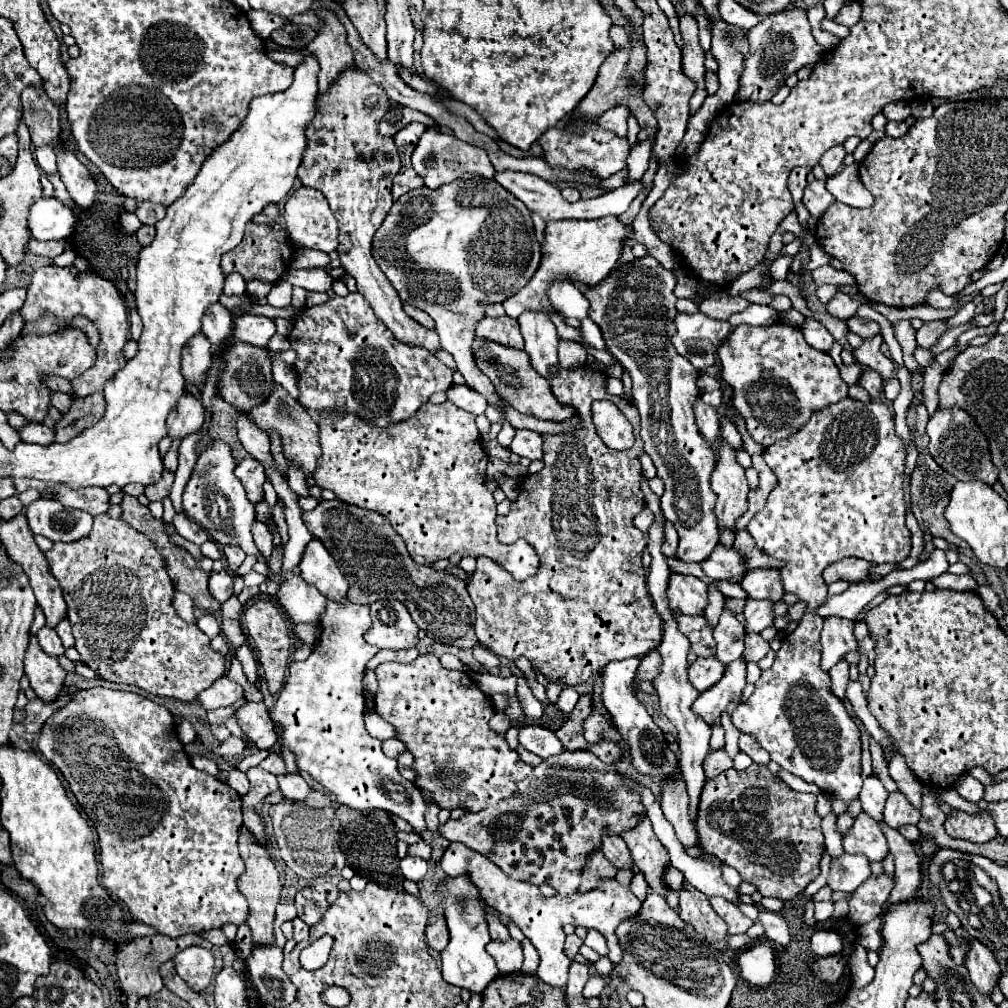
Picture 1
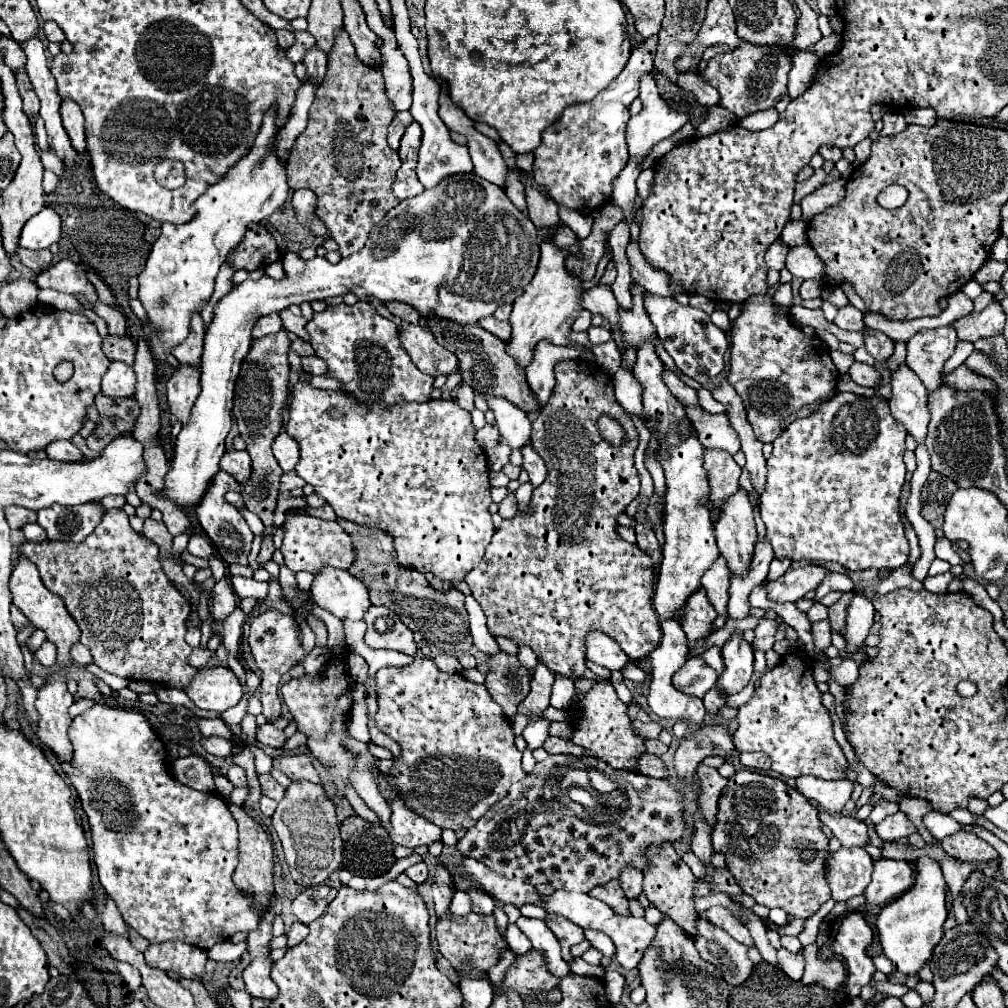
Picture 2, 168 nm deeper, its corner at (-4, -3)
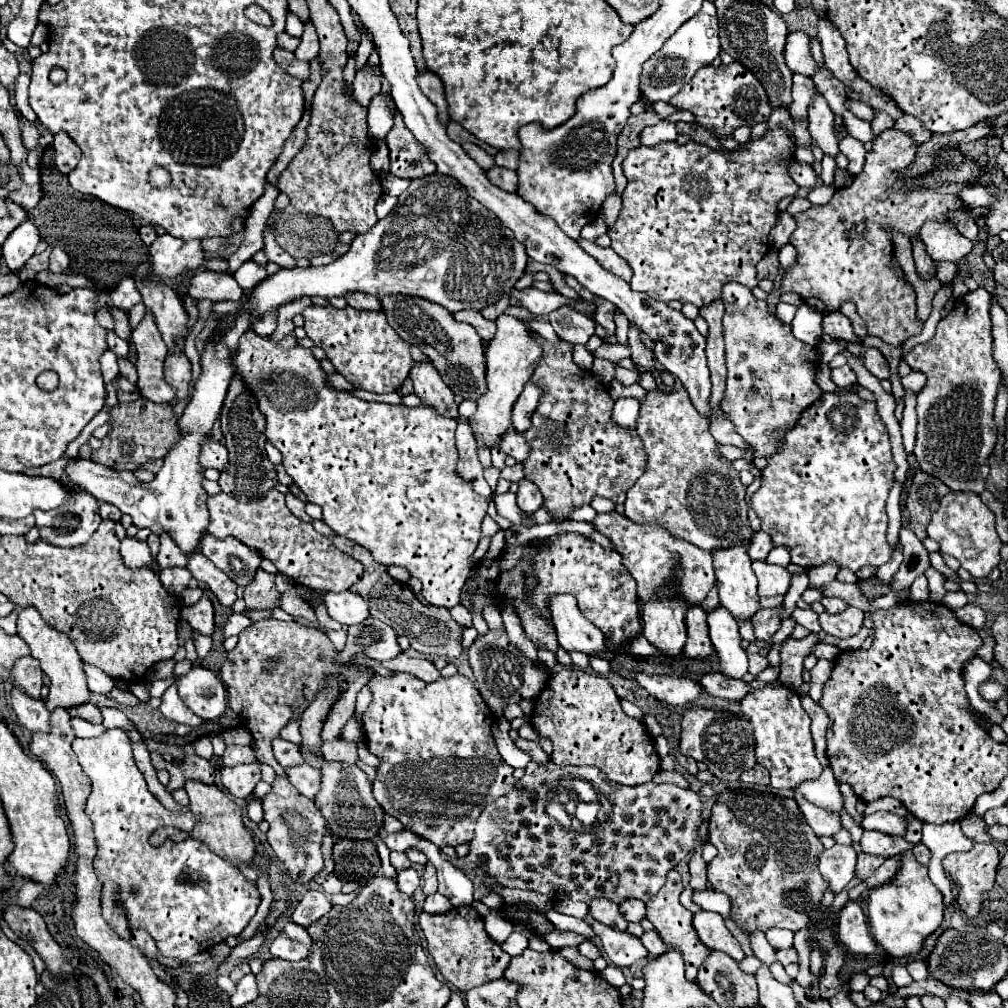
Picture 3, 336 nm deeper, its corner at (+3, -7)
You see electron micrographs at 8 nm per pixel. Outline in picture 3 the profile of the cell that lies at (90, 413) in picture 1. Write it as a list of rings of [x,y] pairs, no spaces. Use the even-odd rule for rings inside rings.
[[[147,398],[135,402],[119,402],[109,410],[109,434],[101,440],[101,448],[93,450],[91,460],[111,466],[115,470],[135,470],[139,464],[163,458],[169,452],[169,444],[177,440],[177,418],[171,404],[157,404]]]

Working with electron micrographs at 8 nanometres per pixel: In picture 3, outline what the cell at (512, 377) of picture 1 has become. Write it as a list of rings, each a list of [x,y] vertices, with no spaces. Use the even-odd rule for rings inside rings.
[[[387,296],[381,298],[383,302],[383,314],[387,316],[389,324],[401,334],[401,338],[413,346],[417,346],[439,370],[445,384],[463,398],[479,400],[487,392],[485,372],[487,372],[487,360],[485,360],[485,346],[481,336],[471,324],[457,322],[453,314],[439,304],[417,300],[411,296]]]

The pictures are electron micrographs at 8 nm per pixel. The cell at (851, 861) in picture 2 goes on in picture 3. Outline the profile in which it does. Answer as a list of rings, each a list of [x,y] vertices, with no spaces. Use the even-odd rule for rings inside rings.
[[[833,846],[829,850],[823,850],[819,858],[819,872],[829,882],[829,890],[833,894],[839,894],[847,888],[851,878],[855,876],[857,866],[857,854],[853,846]]]

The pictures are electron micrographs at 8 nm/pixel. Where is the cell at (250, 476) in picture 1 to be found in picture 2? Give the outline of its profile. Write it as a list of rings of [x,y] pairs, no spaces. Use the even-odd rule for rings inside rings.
[[[228,450],[224,452],[224,456],[220,458],[220,468],[228,474],[232,474],[236,480],[248,480],[252,466],[250,466],[250,456],[248,452],[240,452],[240,450]]]

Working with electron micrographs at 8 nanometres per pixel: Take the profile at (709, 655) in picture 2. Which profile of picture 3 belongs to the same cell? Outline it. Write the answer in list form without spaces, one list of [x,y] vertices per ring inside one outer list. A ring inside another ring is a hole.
[[[709,672],[701,678],[701,686],[711,694],[727,700],[741,700],[749,692],[749,684],[745,680],[729,680],[721,676],[721,672]]]

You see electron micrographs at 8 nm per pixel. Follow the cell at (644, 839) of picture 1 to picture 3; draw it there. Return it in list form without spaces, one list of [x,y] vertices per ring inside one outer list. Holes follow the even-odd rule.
[[[671,870],[667,874],[667,884],[665,888],[661,888],[649,902],[647,902],[647,920],[655,926],[655,930],[659,932],[659,936],[665,940],[667,946],[675,946],[683,952],[683,958],[685,958],[685,966],[687,966],[687,978],[689,980],[695,980],[697,978],[697,970],[699,966],[703,964],[709,948],[699,940],[691,920],[693,920],[693,914],[679,902],[679,896],[683,892],[683,882],[681,882],[681,876],[677,870]]]

